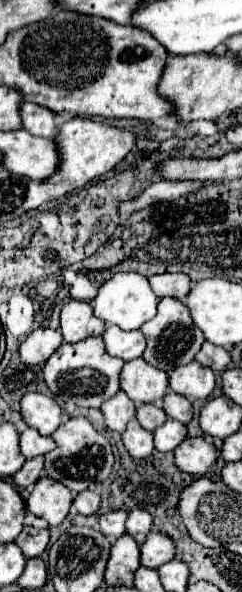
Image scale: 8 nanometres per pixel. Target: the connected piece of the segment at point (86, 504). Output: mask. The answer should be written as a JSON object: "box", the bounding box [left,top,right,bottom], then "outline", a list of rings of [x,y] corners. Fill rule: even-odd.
{"box":[73,491,101,515],"outline":[[[81,491],[75,495],[75,501],[73,501],[75,509],[81,513],[81,515],[93,515],[99,511],[101,507],[101,495],[95,493],[95,491]]]}

